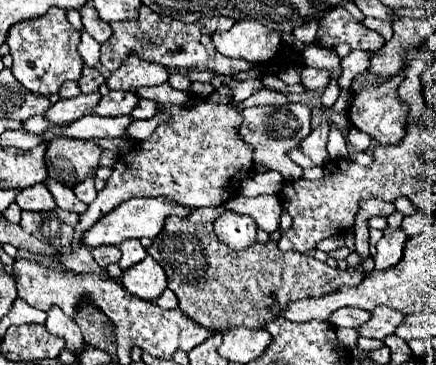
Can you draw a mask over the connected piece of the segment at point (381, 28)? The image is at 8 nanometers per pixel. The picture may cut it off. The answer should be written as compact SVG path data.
M373 18L373 22L371 22L371 30L375 30L377 34L381 34L385 42L391 40L391 36L393 36L391 22L385 22L385 20L375 20L375 18Z

